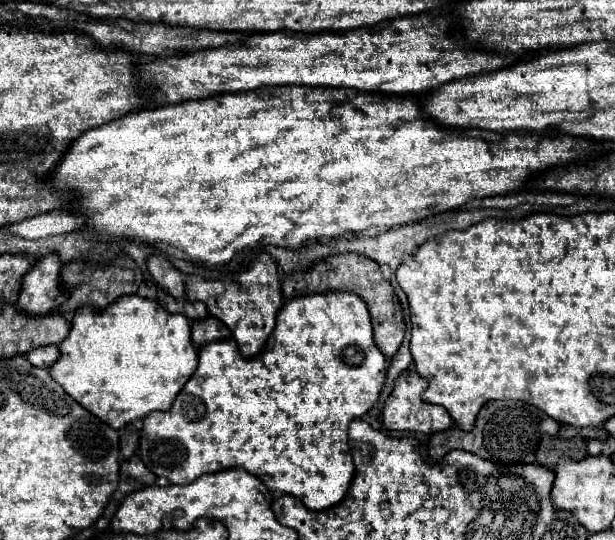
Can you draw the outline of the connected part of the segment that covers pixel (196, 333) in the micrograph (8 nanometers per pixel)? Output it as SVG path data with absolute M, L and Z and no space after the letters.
M205 317L205 319L193 321L191 325L191 339L193 339L193 345L197 347L219 339L229 339L229 337L231 337L231 331L215 317Z

